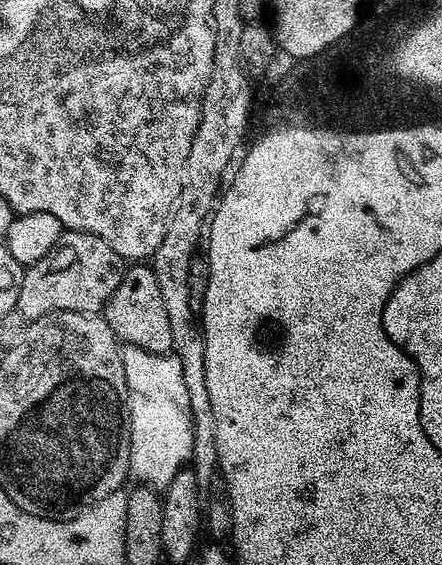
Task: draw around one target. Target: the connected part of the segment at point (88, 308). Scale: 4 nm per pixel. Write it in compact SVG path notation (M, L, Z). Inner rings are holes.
M67 230L57 244L37 264L26 267L21 280L21 297L17 300L18 317L40 318L54 310L99 314L109 296L117 292L125 273L125 259L105 240L92 234Z

